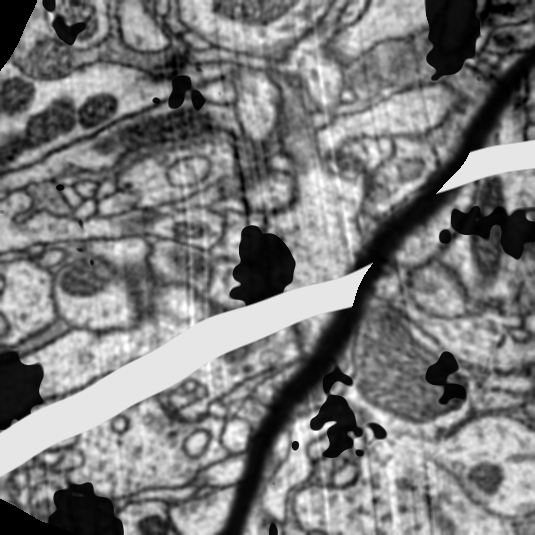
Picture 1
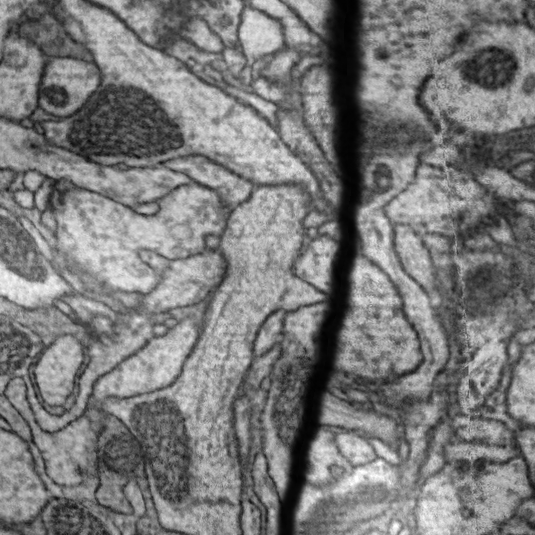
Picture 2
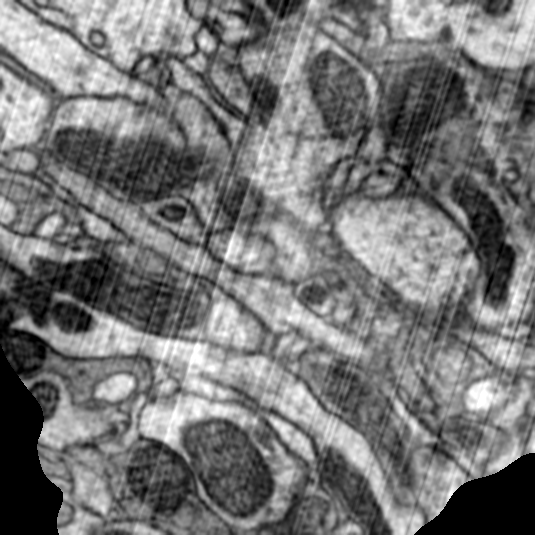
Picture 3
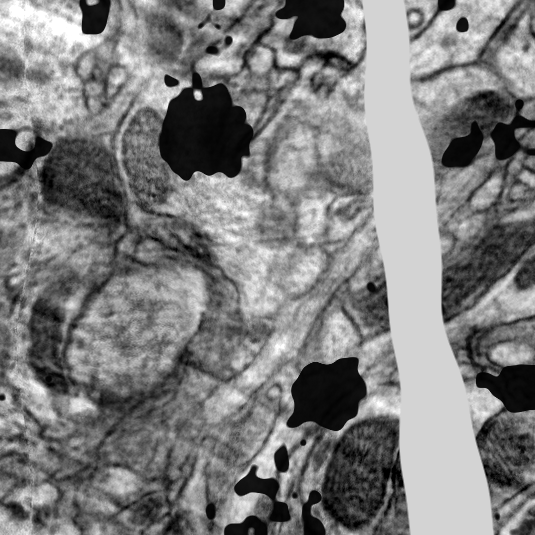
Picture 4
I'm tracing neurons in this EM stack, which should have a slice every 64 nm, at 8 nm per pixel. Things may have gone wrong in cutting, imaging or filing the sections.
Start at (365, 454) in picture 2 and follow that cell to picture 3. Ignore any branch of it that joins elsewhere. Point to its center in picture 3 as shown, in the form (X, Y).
(484, 397)

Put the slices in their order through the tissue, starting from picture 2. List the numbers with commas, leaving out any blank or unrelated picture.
2, 1, 4, 3

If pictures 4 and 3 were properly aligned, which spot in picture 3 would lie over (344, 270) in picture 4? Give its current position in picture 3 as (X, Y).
(195, 265)

